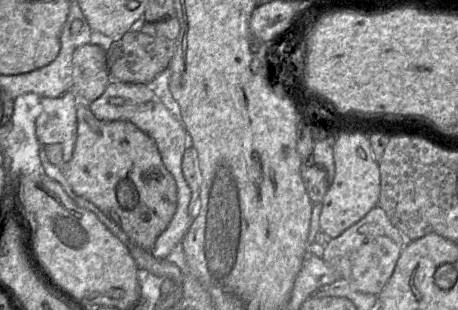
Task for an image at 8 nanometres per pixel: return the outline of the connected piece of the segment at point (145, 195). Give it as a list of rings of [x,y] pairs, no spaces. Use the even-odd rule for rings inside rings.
[[[79,103],[77,106],[77,139],[75,142],[71,160],[65,165],[65,178],[72,190],[86,200],[98,207],[106,216],[113,220],[129,237],[130,241],[136,246],[151,251],[157,238],[166,230],[171,222],[177,208],[177,185],[163,164],[161,155],[158,151],[155,141],[136,125],[125,120],[102,121],[97,119],[90,110],[91,103]]]

